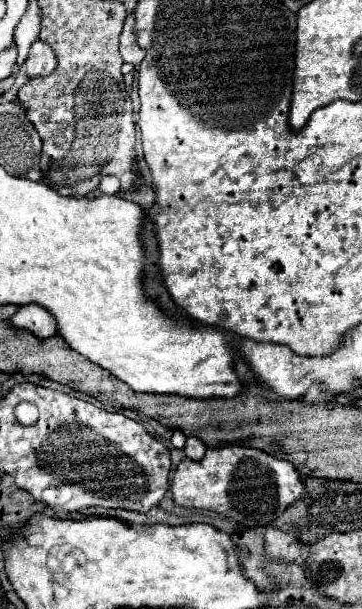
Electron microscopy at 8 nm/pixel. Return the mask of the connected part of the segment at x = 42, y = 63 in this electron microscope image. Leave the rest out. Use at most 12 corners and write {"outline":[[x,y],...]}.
{"outline":[[35,41],[27,57],[27,75],[51,75],[57,57]]}

